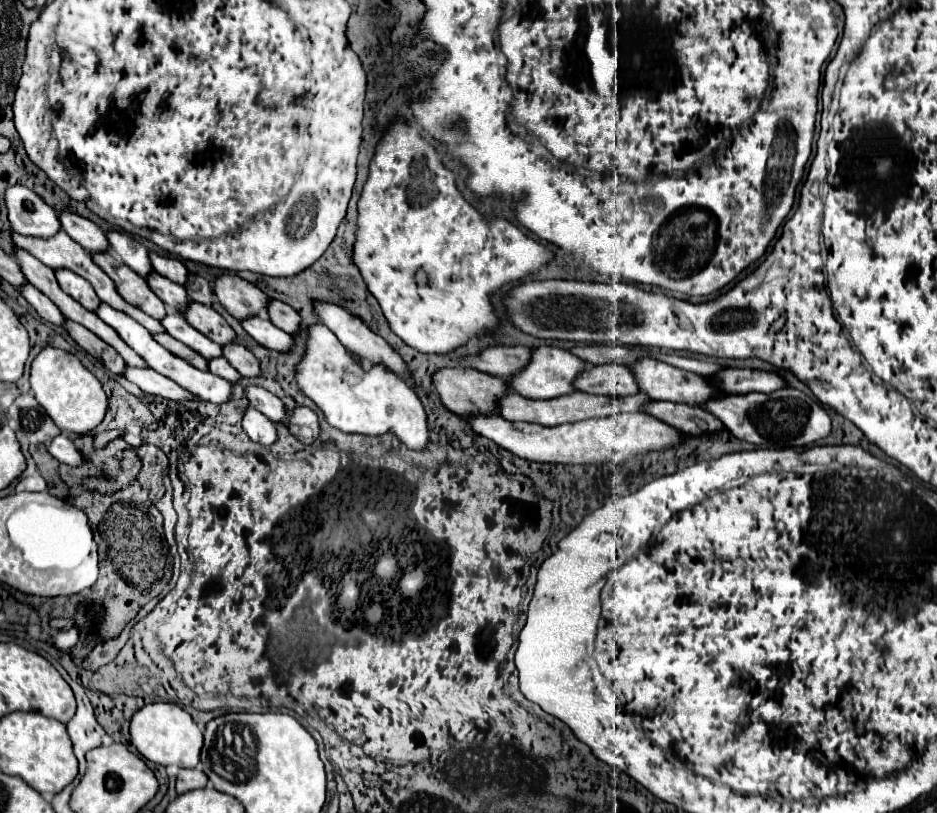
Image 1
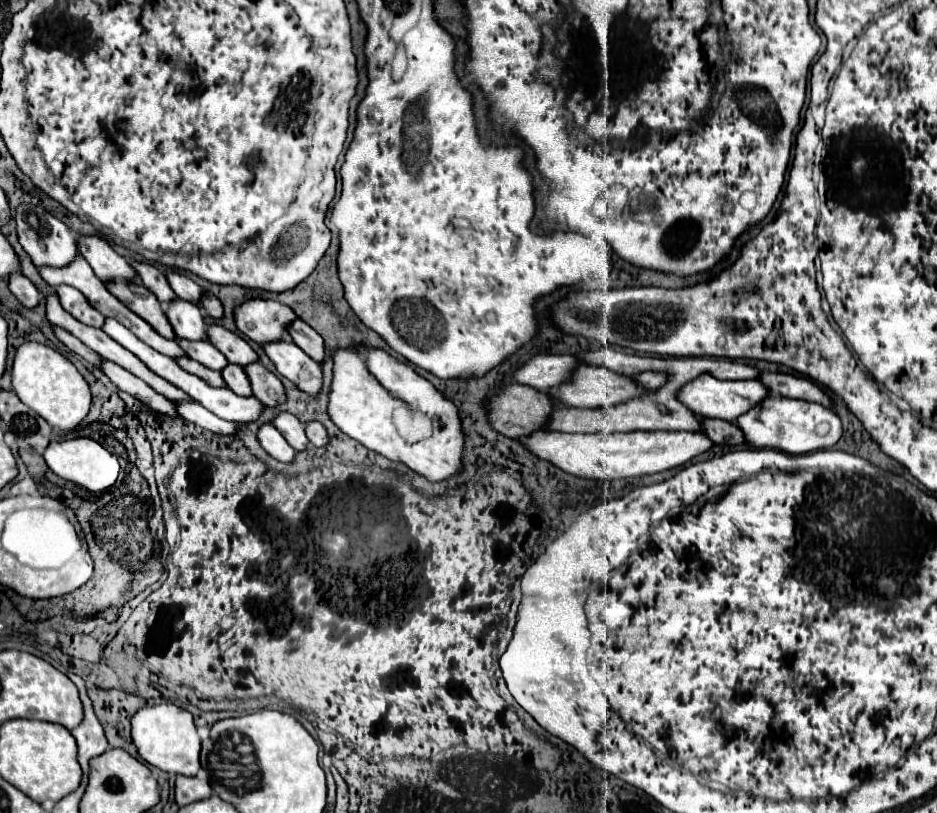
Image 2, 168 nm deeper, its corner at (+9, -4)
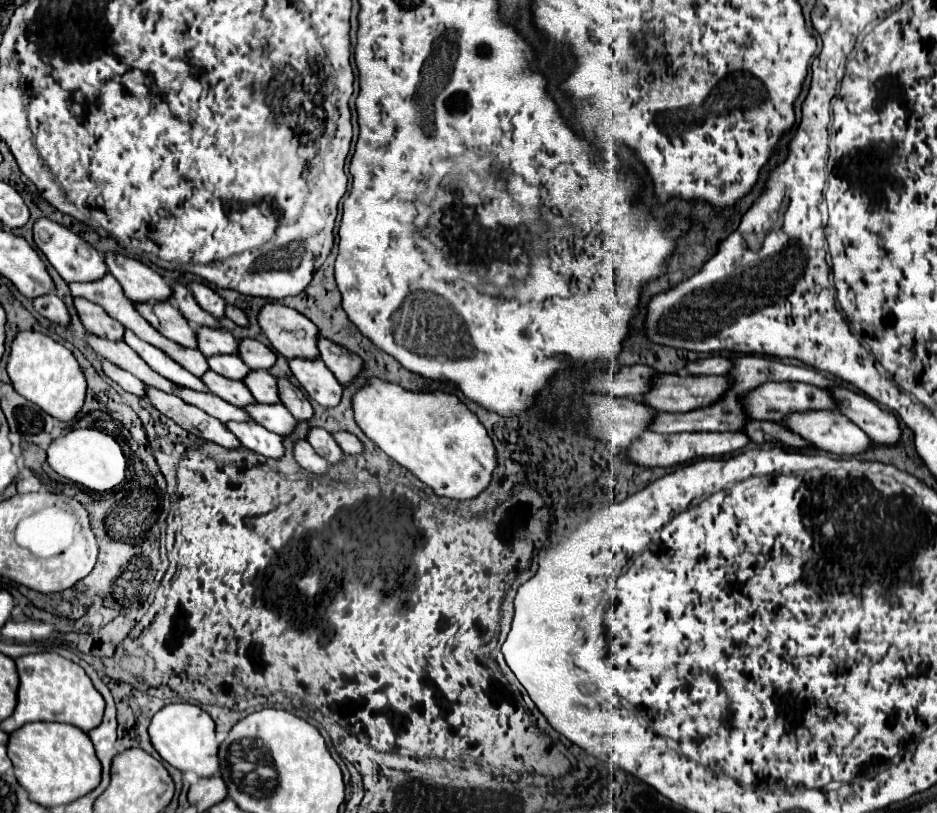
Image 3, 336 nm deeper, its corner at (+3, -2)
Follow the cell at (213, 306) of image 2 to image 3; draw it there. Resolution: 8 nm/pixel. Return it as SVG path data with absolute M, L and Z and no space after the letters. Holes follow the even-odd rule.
M228 306L228 308L226 308L226 318L230 318L232 322L236 322L238 326L248 326L246 314L244 314L240 308L236 308L236 306Z

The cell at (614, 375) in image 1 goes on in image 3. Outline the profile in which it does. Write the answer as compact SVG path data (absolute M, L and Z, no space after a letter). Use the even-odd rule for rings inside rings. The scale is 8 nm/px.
M710 356L704 360L696 360L690 362L686 366L686 370L690 374L726 374L732 368L732 358L724 358L724 356Z

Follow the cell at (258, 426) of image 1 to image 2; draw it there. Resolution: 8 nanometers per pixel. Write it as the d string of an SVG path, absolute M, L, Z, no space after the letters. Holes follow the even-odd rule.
M262 424L256 432L256 438L260 442L260 446L264 448L264 452L268 452L272 458L280 460L280 462L292 462L296 450L292 446L288 446L288 442L282 438L282 434L278 430L274 430L272 424Z

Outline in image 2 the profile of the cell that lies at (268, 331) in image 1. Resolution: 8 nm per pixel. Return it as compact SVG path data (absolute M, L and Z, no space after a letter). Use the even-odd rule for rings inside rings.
M288 340L278 342L266 342L264 346L266 356L274 362L276 370L300 386L300 390L308 394L318 394L322 386L322 372L320 364L306 356L298 346L294 346Z

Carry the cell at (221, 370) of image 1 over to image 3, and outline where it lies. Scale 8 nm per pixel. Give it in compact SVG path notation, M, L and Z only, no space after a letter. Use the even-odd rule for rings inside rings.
M254 370L252 376L248 376L248 380L244 380L244 384L252 390L254 398L260 404L278 404L278 386L276 386L276 378L272 374L268 374L266 370Z

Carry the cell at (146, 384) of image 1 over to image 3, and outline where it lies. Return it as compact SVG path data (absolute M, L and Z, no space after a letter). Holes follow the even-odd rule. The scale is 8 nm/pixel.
M254 422L254 424L228 424L228 428L232 428L232 432L240 438L244 448L274 460L284 456L284 438L266 430L264 426Z

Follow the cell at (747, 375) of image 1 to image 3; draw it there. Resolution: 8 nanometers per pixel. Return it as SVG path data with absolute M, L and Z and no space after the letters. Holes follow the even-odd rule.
M836 388L832 392L836 392L836 400L840 400L840 412L856 426L860 426L868 436L872 436L876 444L898 444L902 428L890 410L880 408L868 396L852 392L848 388Z

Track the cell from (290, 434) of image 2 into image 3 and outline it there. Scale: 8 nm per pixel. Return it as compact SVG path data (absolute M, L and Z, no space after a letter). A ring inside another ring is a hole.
M312 428L308 434L308 442L312 444L312 448L316 448L316 452L320 452L320 456L324 456L330 464L338 464L344 460L344 452L342 448L336 444L334 436L322 428Z

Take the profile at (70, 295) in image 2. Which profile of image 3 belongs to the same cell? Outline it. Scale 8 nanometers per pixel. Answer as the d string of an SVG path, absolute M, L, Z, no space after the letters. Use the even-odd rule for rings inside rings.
M74 298L74 304L76 304L78 316L80 316L84 328L90 334L108 338L108 340L122 340L124 326L120 322L116 322L114 318L110 318L102 306L96 306L96 304L92 304L88 300L80 300L80 298Z

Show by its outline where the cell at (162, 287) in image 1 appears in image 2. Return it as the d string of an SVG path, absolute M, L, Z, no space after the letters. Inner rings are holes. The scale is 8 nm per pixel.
M174 298L166 308L166 318L176 336L190 340L206 340L206 322L200 314L200 306Z

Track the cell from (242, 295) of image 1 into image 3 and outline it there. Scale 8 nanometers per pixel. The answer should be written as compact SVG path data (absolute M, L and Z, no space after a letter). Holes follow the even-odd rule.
M276 302L266 304L258 314L258 324L270 340L272 348L284 358L320 358L318 328L300 312Z

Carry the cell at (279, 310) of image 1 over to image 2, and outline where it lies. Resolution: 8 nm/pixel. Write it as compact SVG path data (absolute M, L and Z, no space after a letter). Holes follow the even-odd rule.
M296 318L294 322L290 322L286 326L286 330L288 330L288 336L292 338L292 342L296 346L300 346L316 362L322 362L322 358L324 358L324 342L322 342L320 334L314 328L310 328L304 320Z

